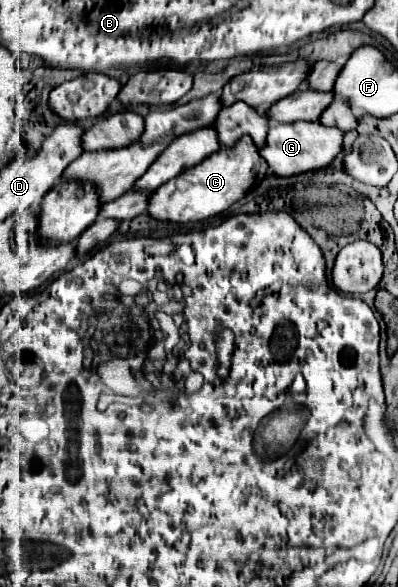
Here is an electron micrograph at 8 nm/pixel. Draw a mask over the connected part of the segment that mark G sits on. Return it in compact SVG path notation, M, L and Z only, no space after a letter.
M275 123L269 127L267 143L259 149L259 155L267 161L269 169L279 177L289 177L313 169L327 167L335 155L341 151L341 137L343 131L335 127L323 127L321 123Z

